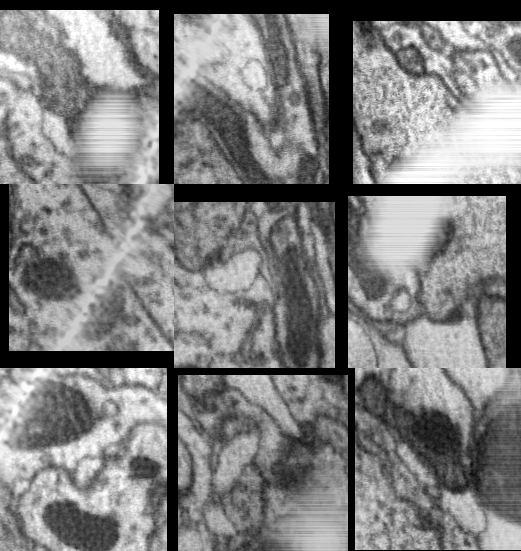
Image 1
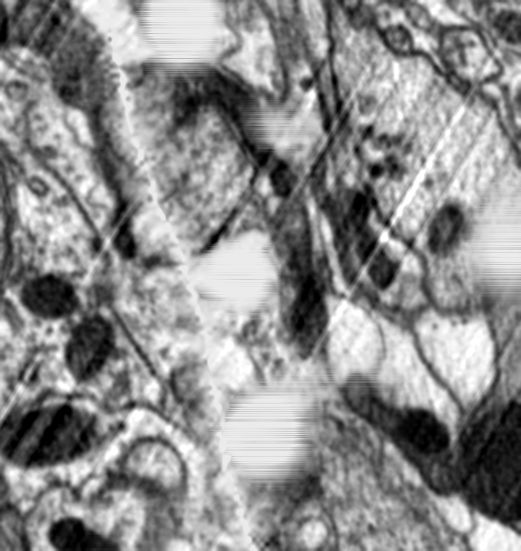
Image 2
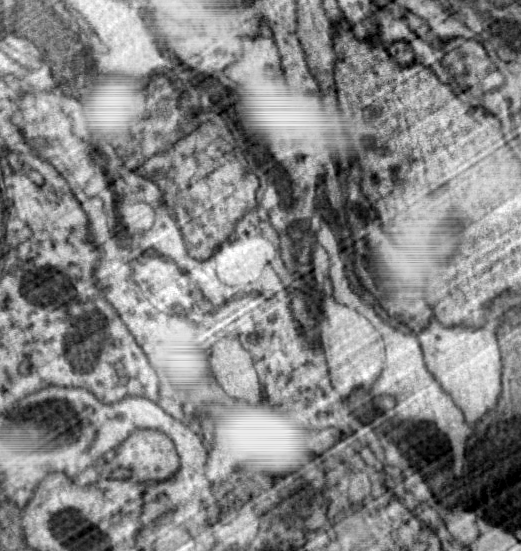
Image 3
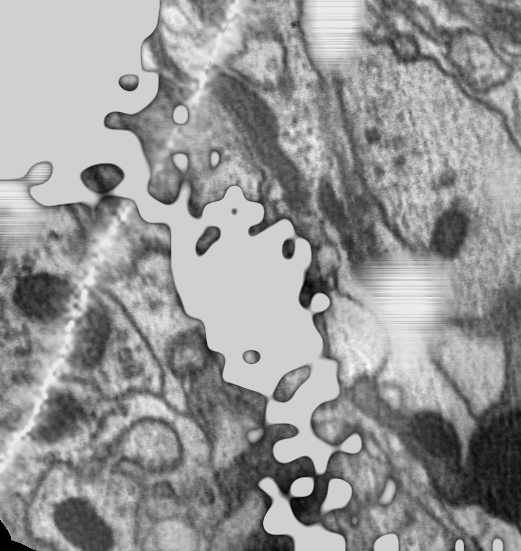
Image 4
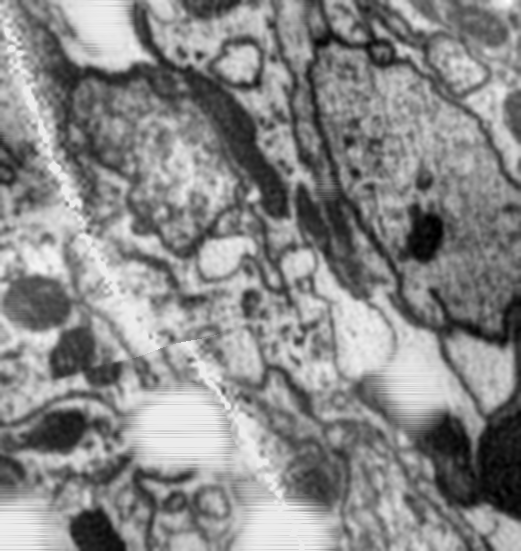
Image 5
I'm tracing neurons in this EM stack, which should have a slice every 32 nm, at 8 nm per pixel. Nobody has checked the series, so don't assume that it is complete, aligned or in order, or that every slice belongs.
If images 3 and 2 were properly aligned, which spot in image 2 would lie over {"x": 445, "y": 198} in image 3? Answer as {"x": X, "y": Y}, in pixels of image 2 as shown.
{"x": 442, "y": 188}

